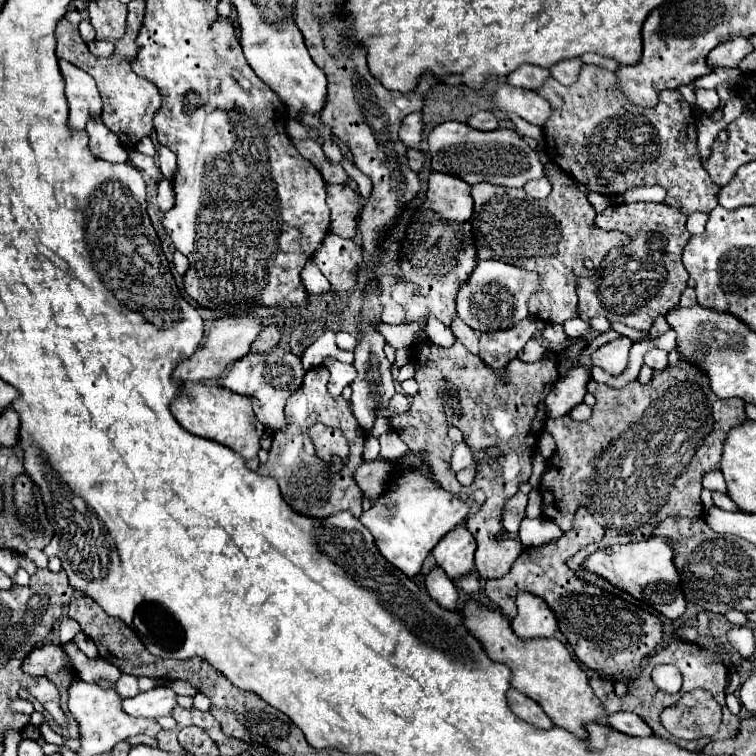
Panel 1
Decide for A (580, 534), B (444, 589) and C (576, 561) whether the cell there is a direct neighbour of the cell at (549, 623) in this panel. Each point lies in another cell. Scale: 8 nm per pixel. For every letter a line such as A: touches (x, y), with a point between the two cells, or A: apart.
A: touches (548, 608)
B: apart
C: apart

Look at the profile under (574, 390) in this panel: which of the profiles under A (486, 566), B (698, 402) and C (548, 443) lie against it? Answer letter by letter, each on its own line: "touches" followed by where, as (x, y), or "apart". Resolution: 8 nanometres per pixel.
A: touches (546, 397)
B: touches (558, 416)
C: apart

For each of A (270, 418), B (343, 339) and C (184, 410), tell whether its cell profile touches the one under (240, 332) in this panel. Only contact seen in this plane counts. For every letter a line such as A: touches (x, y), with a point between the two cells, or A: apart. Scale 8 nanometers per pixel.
A: touches (239, 358)
B: apart
C: touches (198, 381)

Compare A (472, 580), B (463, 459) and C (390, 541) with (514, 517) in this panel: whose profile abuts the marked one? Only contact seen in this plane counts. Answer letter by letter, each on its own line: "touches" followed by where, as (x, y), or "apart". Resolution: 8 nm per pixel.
A: apart
B: apart
C: apart

